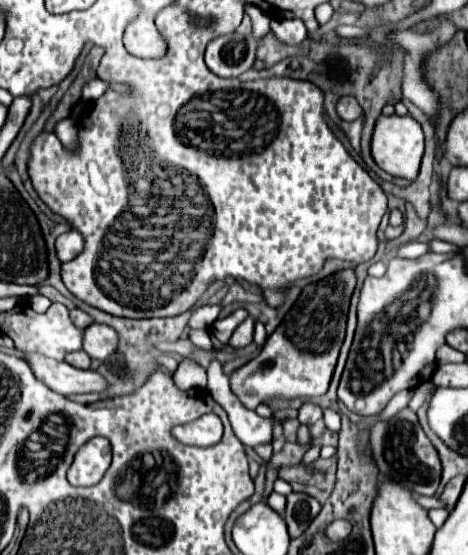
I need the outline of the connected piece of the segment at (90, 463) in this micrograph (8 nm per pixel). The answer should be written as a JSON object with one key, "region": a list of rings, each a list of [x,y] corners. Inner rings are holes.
{"region":[[[95,436],[85,442],[67,472],[67,480],[73,486],[95,486],[103,478],[111,464],[111,446],[107,438]]]}

